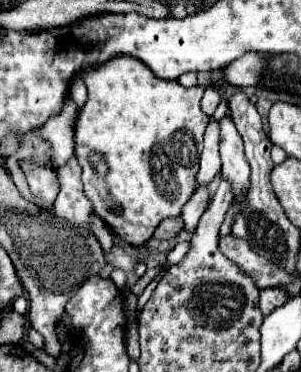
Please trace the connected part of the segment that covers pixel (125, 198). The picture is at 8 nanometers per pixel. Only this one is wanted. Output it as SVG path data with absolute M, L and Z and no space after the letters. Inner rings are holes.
M115 55L113 59L81 71L87 85L87 101L79 107L73 139L75 157L83 171L83 185L87 197L95 203L97 215L121 235L131 247L145 245L159 221L177 217L187 199L195 193L195 175L199 171L199 157L203 151L203 131L209 117L201 111L199 101L203 87L183 87L175 79L159 79L143 61L131 55Z

